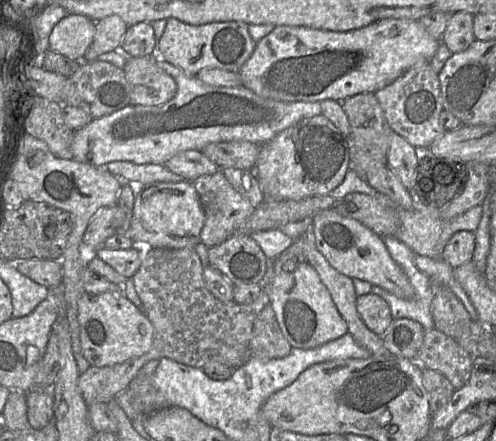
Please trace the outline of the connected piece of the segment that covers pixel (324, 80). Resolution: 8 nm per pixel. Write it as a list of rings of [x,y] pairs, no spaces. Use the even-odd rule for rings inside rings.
[[[386,18],[344,32],[281,25],[256,42],[252,55],[238,72],[241,85],[264,98],[284,102],[321,102],[326,99],[342,102],[355,94],[375,93],[415,64],[429,62],[440,43],[440,39],[432,37],[419,20]]]

